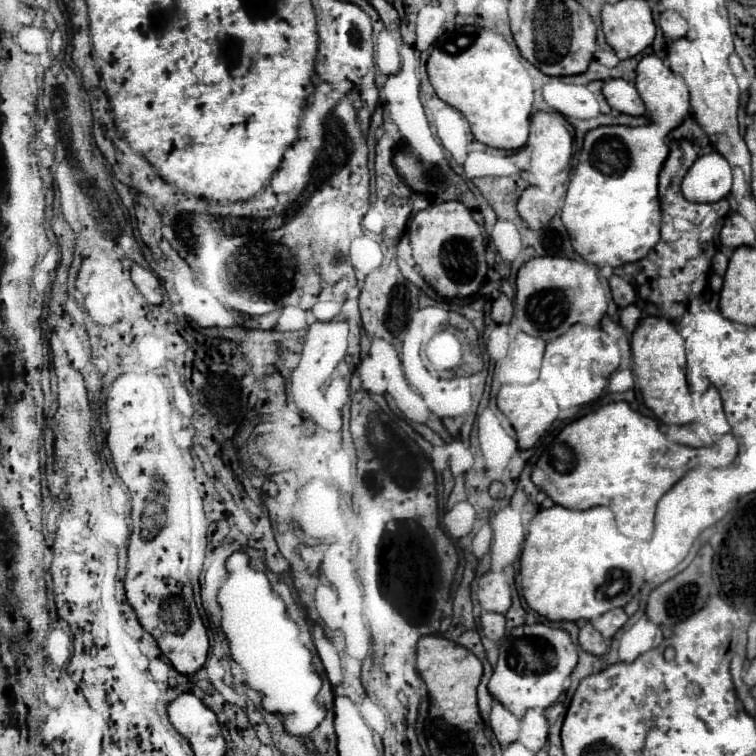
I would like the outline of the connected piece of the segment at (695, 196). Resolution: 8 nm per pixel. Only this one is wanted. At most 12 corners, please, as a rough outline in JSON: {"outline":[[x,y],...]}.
{"outline":[[705,154],[681,192],[689,202],[717,202],[731,192],[731,166]]}

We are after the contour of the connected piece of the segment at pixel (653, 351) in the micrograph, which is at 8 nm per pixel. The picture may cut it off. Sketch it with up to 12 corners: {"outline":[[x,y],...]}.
{"outline":[[643,316],[633,374],[663,424],[695,420],[685,347],[667,318]]}

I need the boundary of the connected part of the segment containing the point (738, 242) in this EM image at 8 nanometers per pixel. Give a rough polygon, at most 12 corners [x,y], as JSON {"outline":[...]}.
{"outline":[[741,214],[725,218],[719,238],[731,250],[755,244],[755,230]]}

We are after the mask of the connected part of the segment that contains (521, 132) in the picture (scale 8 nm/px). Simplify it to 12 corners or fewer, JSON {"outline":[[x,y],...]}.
{"outline":[[463,26],[429,56],[435,94],[491,148],[525,146],[533,80],[507,40]]}

